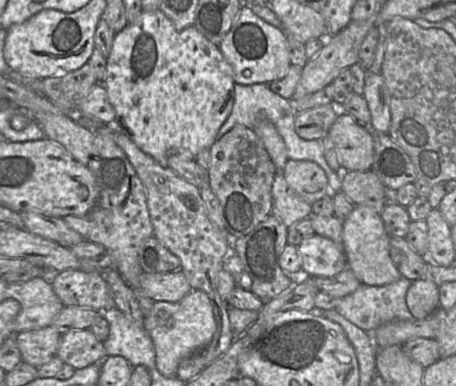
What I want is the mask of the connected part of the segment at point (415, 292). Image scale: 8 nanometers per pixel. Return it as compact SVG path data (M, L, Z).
M425 279L412 281L405 301L415 319L426 319L439 308L439 286Z

